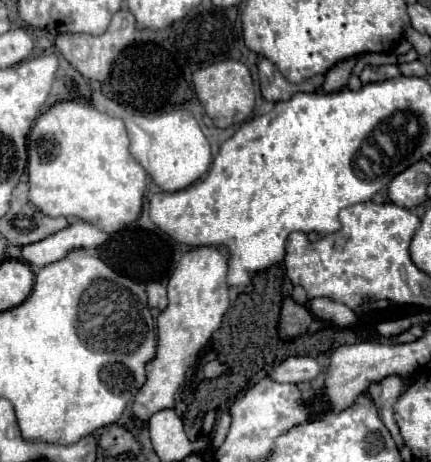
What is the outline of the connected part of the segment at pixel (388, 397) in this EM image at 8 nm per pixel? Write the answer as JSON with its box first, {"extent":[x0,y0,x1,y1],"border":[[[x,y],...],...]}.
{"extent":[369,374,403,446],"border":[[[391,374],[379,382],[373,382],[369,388],[369,396],[373,398],[373,402],[379,410],[379,416],[383,420],[383,424],[389,428],[397,446],[403,446],[403,438],[401,438],[399,428],[397,428],[395,418],[393,418],[393,404],[397,402],[397,398],[401,394],[401,384],[403,384],[403,380],[397,374]]]}

